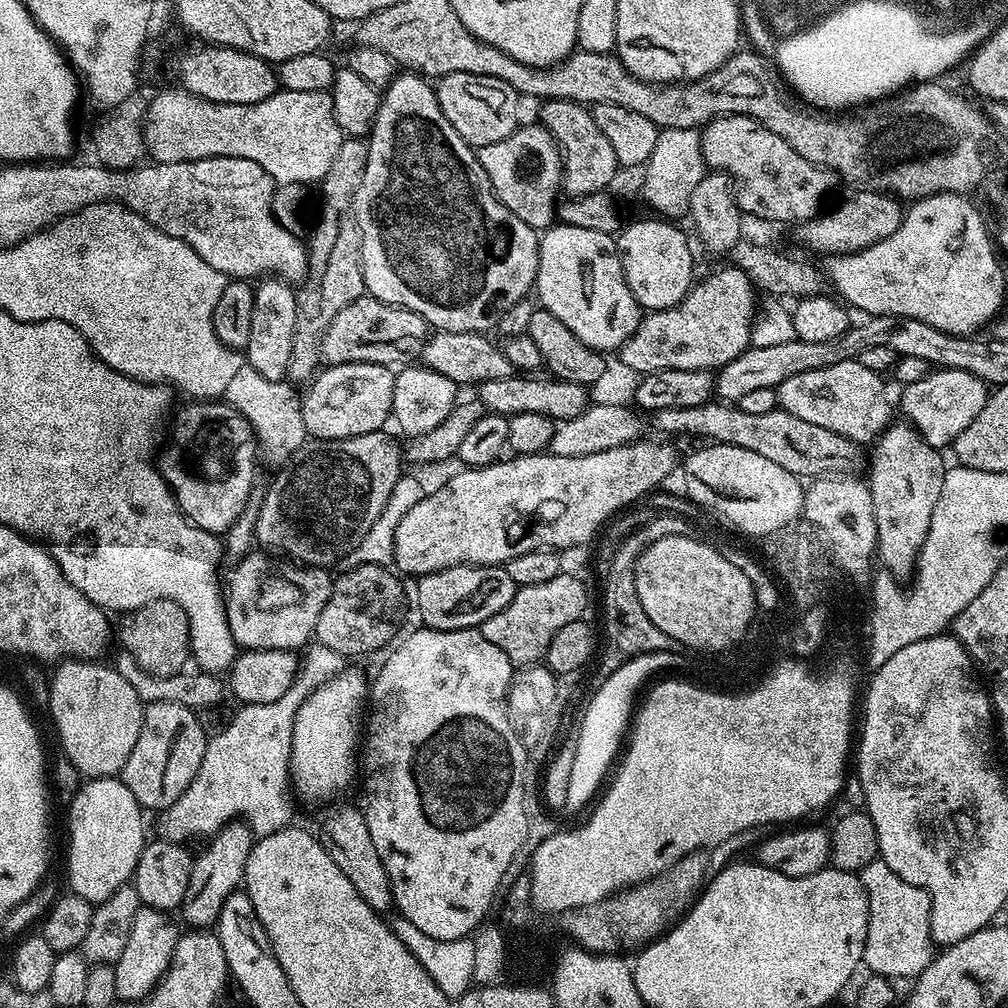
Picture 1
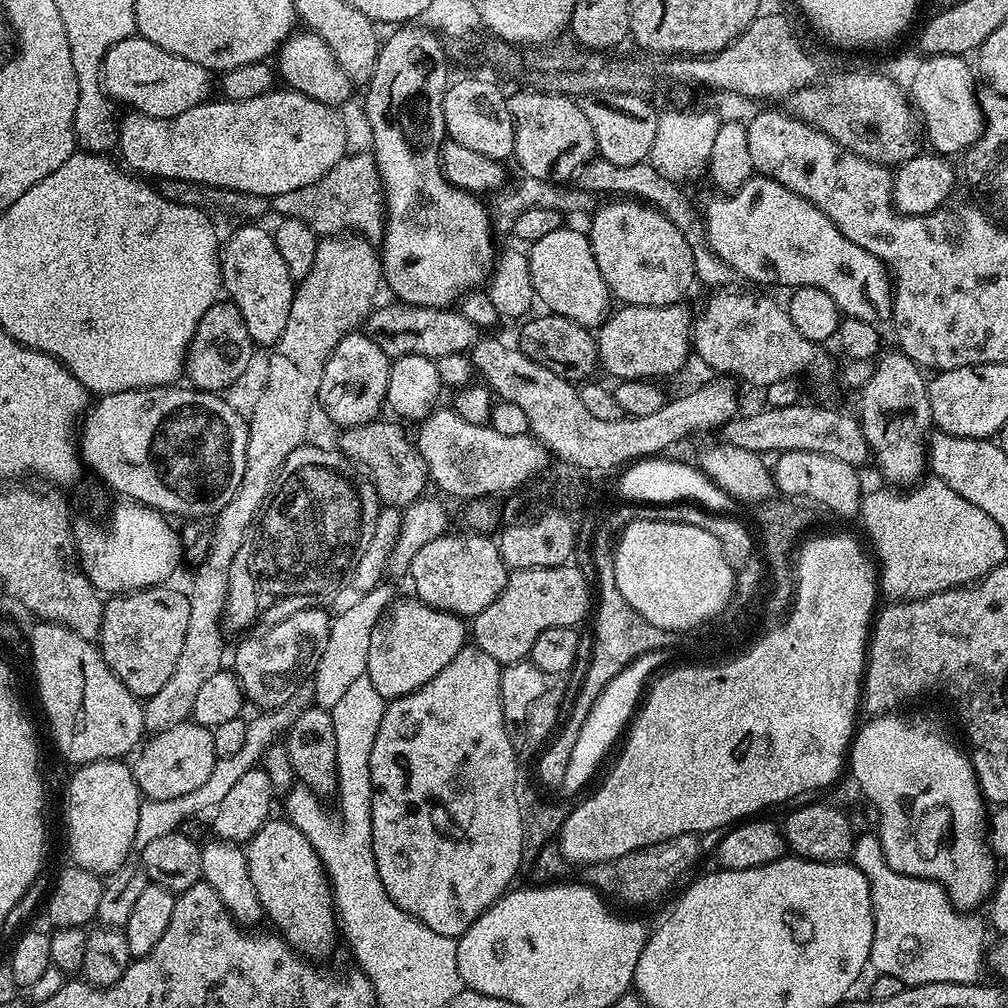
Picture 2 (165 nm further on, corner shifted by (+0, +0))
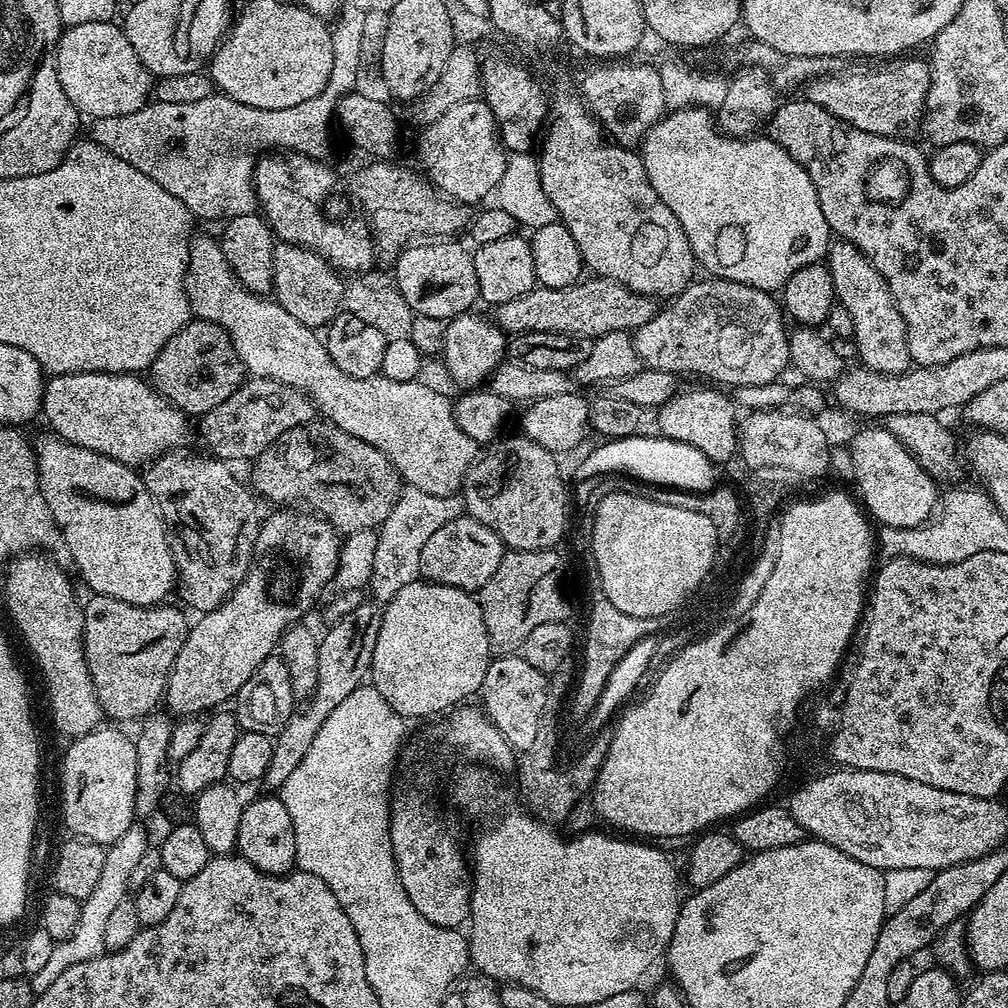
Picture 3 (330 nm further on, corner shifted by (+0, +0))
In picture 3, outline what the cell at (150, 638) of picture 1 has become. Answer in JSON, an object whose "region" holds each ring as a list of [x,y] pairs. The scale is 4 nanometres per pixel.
{"region":[[[109,596],[91,599],[83,605],[84,657],[101,713],[112,722],[139,721],[165,699],[168,676],[188,637],[190,620],[168,602],[147,608]]]}

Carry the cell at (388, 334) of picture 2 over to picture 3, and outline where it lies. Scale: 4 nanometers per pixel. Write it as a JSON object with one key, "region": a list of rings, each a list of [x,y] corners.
{"region":[[[584,278],[565,288],[534,287],[522,298],[510,298],[510,302],[495,305],[494,322],[506,334],[549,332],[595,338],[615,332],[635,333],[656,316],[658,304],[653,297],[638,294],[618,282],[588,279],[592,280]]]}

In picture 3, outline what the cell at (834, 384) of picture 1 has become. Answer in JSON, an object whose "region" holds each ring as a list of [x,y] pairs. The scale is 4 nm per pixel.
{"region":[[[719,278],[697,279],[689,284],[685,292],[680,293],[671,301],[669,308],[661,307],[646,326],[637,328],[632,341],[634,350],[638,350],[641,365],[646,368],[657,368],[683,374],[697,372],[705,376],[705,381],[717,385],[731,386],[762,386],[779,381],[784,367],[789,367],[788,337],[789,329],[784,329],[785,313],[778,303],[777,297],[771,292],[763,292],[754,286],[746,286],[738,282],[721,280]]]}

